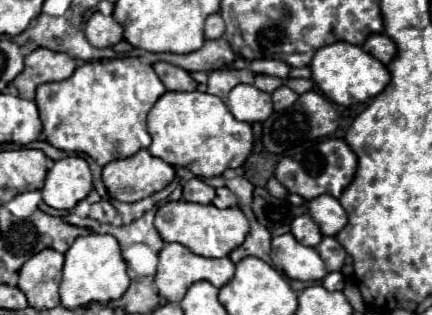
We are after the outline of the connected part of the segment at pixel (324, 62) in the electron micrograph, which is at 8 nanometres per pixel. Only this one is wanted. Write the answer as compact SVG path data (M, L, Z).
M334 42L334 44L322 46L314 54L310 62L310 70L312 70L312 80L322 90L322 94L342 106L370 100L378 96L390 82L390 72L380 60L364 52L360 46L354 46L348 42Z

